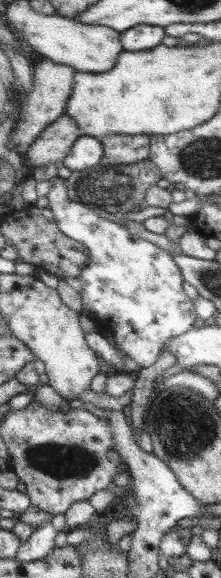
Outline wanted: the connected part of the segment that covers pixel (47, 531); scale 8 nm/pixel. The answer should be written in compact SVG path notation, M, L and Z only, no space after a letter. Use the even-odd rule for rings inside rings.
M51 522L37 526L31 537L27 541L21 542L16 559L23 562L44 559L56 547L55 537L57 537L57 533L57 529L55 529Z

